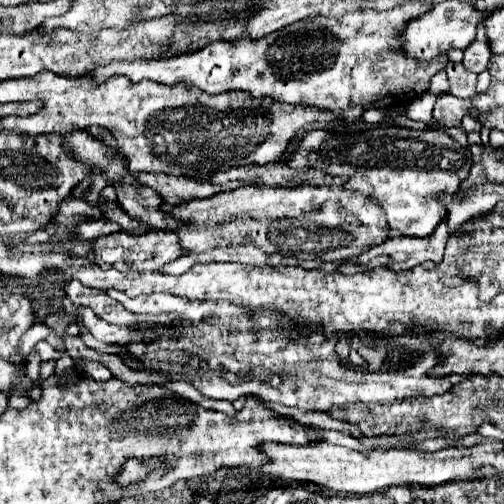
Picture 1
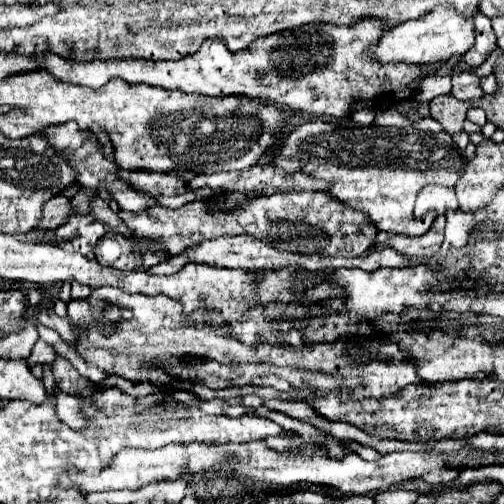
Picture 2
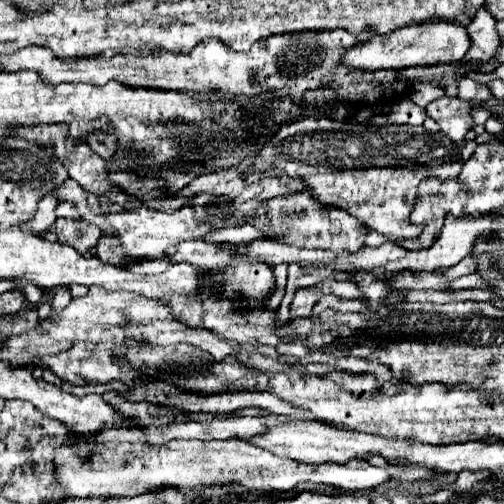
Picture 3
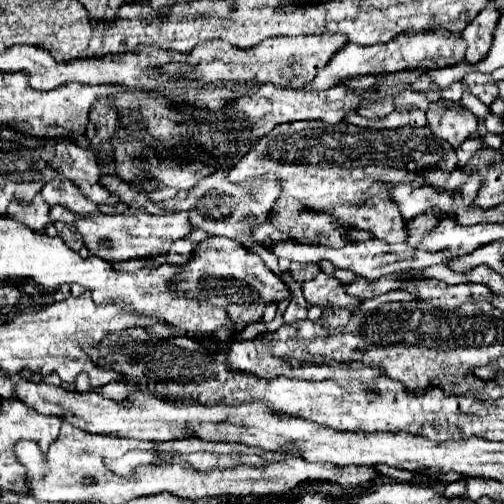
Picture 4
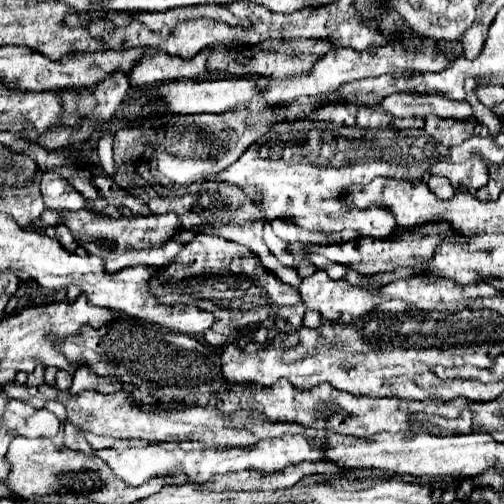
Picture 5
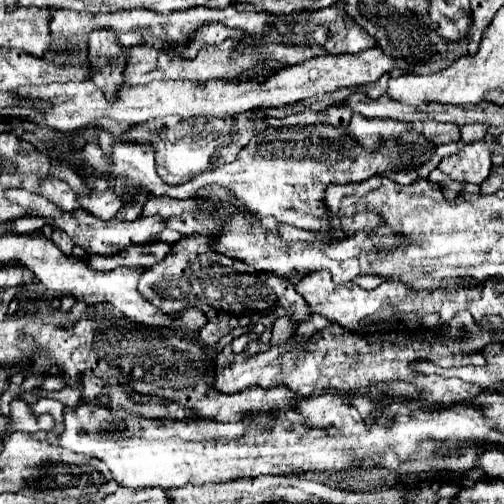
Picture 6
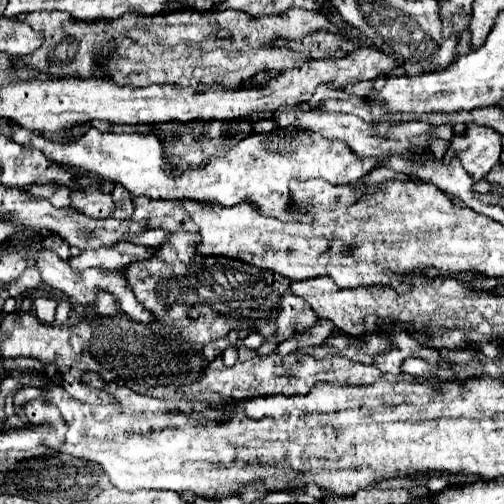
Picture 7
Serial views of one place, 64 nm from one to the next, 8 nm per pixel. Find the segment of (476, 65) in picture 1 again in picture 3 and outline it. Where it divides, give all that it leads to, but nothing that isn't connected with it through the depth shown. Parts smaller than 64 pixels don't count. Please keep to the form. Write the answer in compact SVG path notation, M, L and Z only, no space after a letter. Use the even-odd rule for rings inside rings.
M480 8L472 24L466 30L472 40L472 46L466 52L464 60L466 62L488 62L500 46L500 36L496 32L496 18L486 8Z

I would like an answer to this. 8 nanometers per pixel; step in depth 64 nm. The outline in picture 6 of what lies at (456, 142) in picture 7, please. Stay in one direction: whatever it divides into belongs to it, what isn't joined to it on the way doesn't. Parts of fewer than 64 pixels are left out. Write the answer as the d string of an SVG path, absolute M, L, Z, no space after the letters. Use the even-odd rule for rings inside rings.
M486 138L464 144L458 154L442 158L438 166L452 180L482 184L492 168L492 150Z

